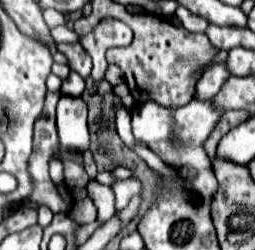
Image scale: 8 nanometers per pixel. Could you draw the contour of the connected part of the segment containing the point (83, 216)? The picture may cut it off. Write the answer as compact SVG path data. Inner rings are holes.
M85 198L81 202L75 202L73 208L71 208L71 218L77 222L77 224L89 224L97 218L97 208L93 204L91 198Z

